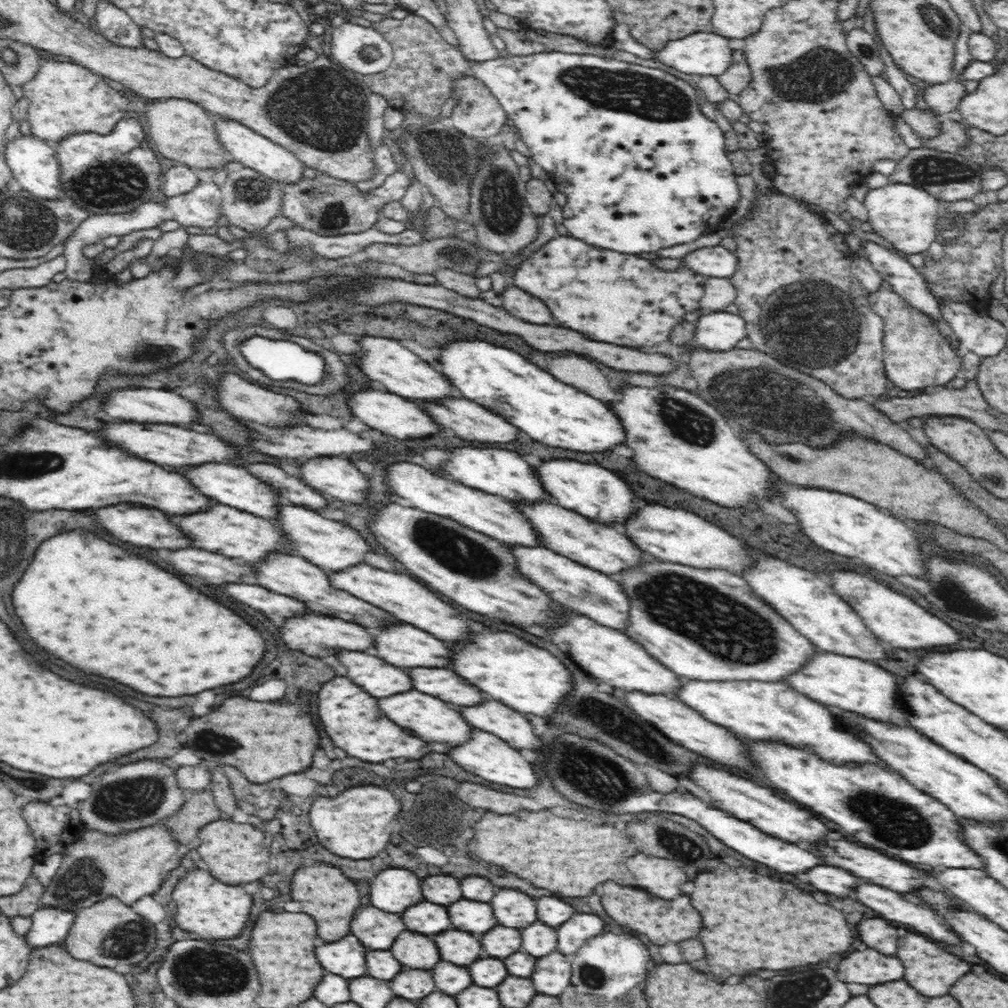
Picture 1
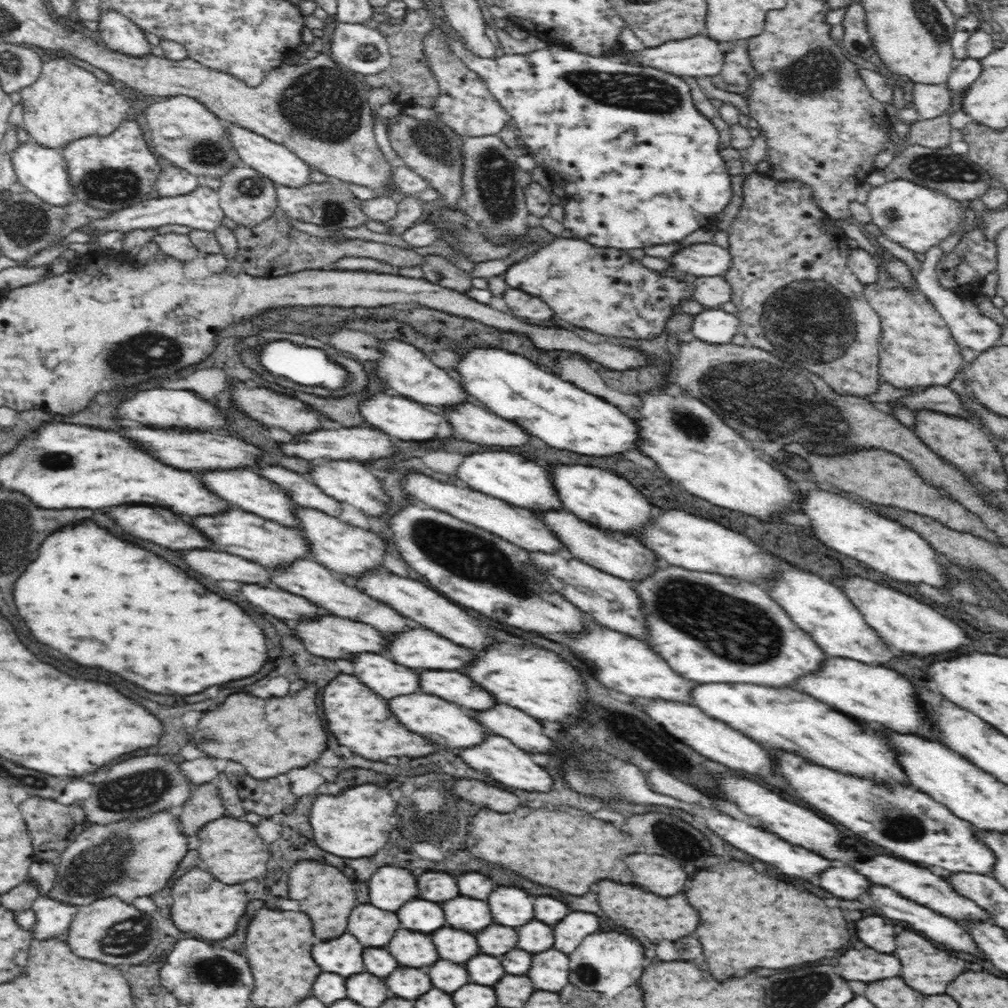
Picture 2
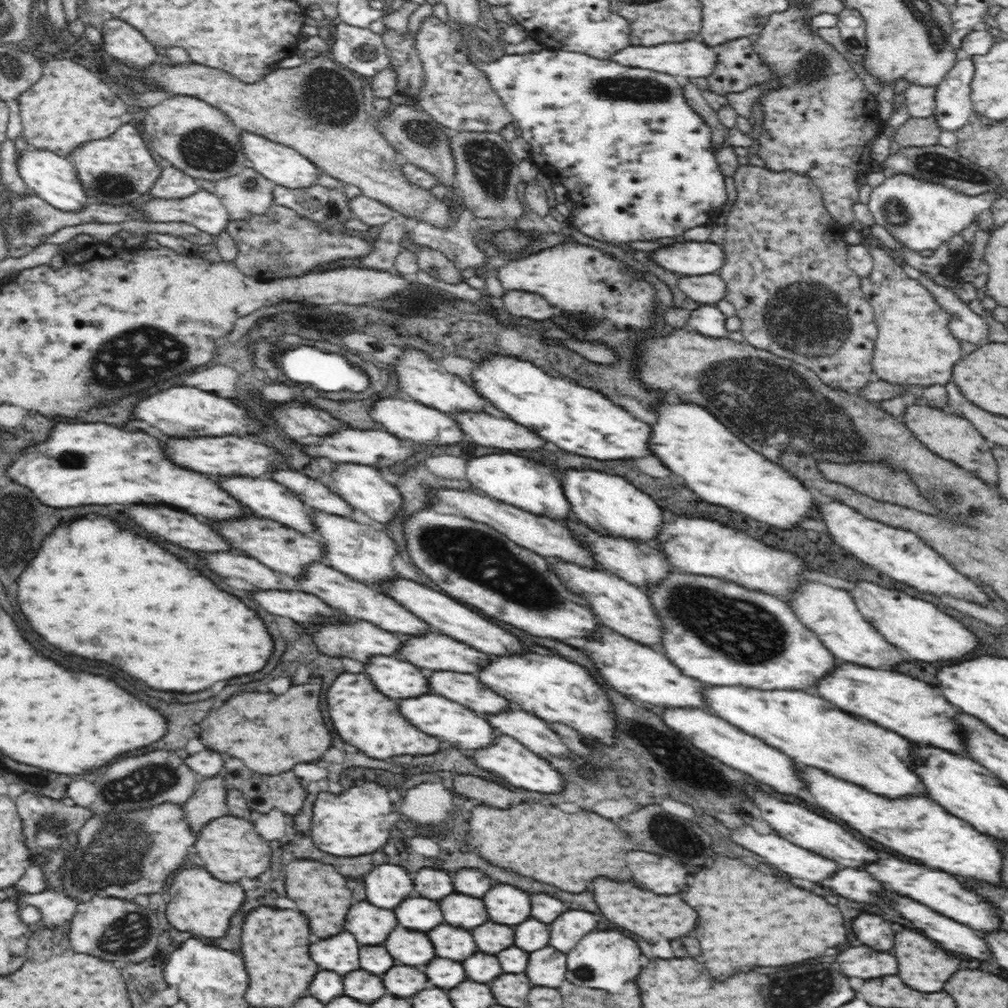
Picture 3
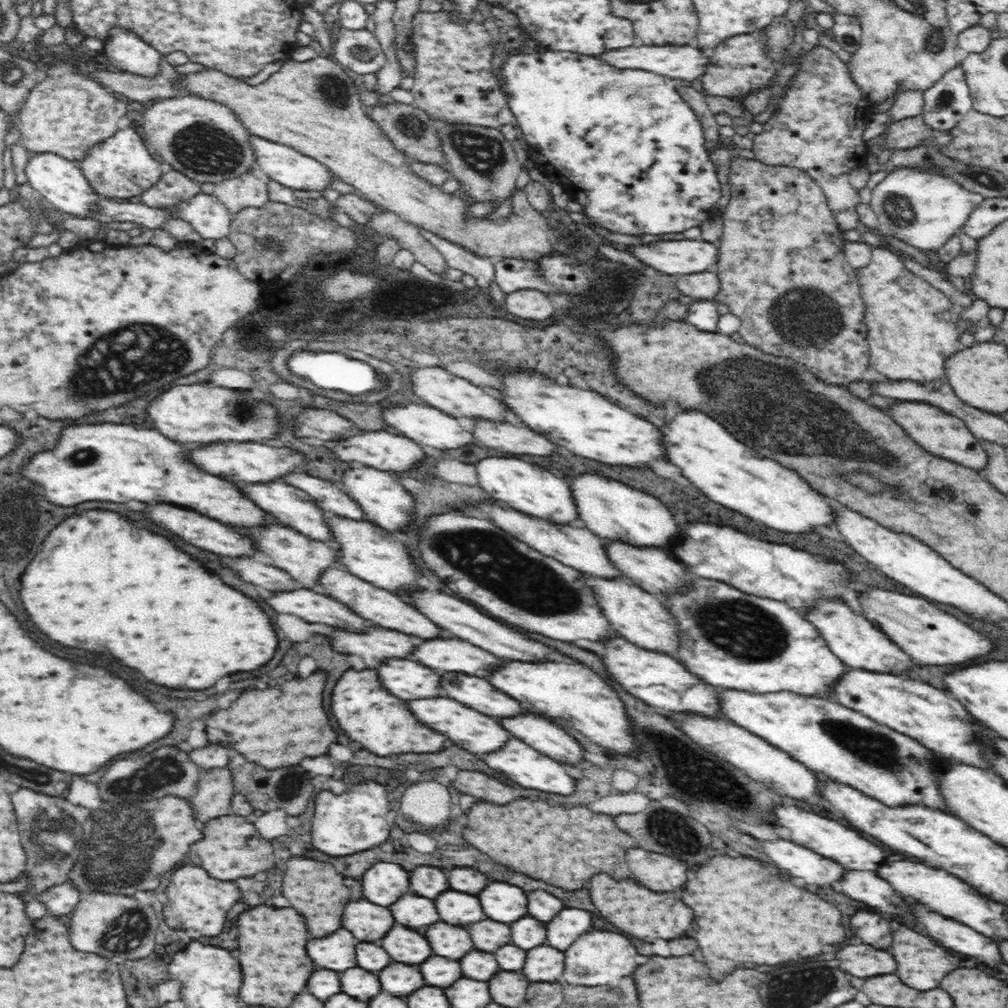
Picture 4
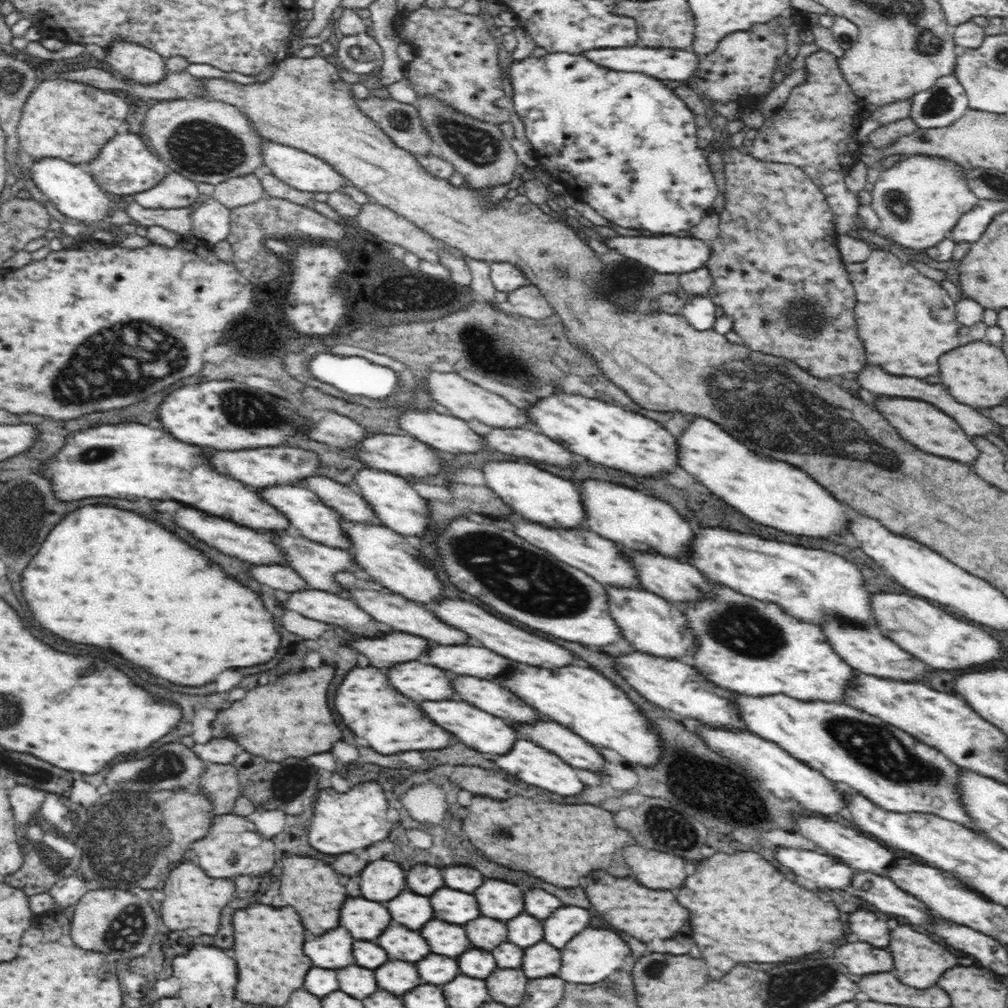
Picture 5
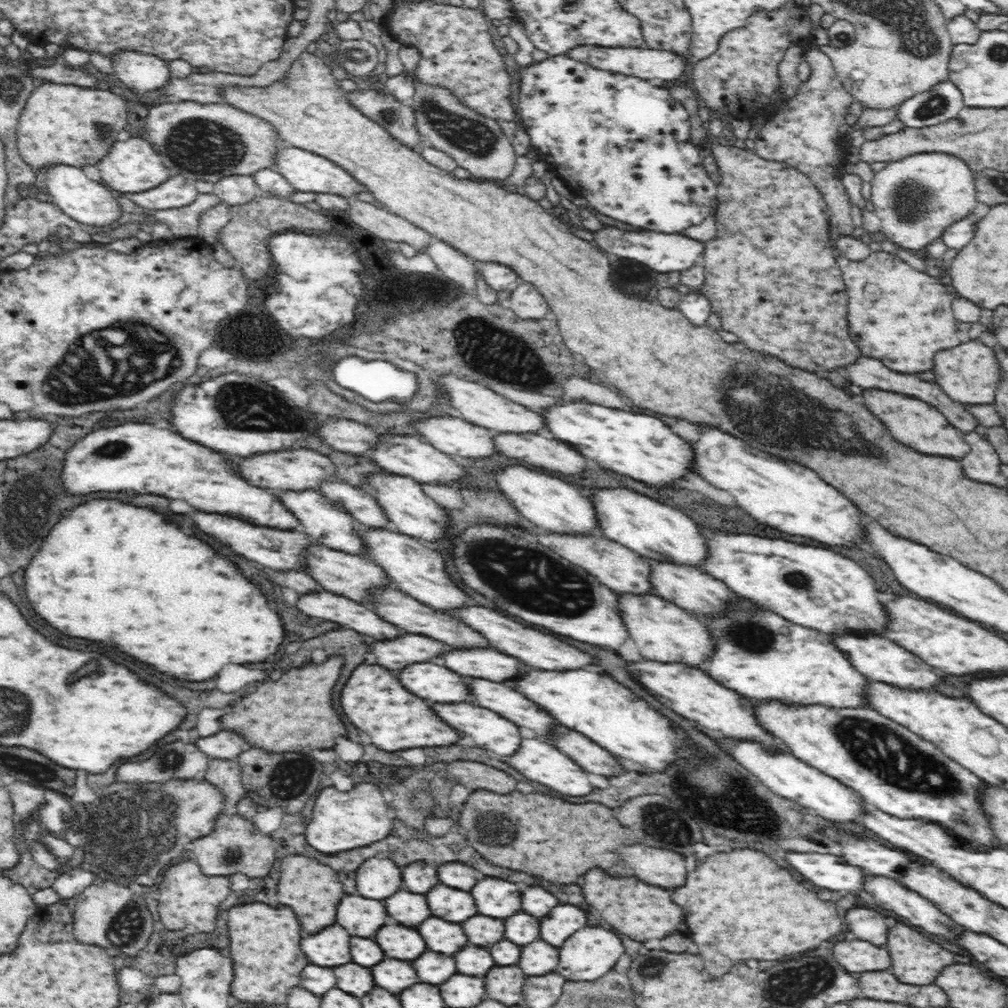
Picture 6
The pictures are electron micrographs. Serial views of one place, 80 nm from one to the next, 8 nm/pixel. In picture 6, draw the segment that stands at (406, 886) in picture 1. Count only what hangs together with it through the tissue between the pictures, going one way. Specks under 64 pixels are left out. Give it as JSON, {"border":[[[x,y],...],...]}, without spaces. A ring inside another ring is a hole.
{"border":[[[370,858],[356,870],[356,888],[364,898],[384,900],[402,886],[402,872],[392,860]]]}

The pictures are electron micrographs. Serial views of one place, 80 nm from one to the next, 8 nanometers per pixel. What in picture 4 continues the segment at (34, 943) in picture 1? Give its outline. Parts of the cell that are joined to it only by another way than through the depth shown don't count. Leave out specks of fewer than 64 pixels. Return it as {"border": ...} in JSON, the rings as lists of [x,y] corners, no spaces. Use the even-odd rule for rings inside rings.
{"border":[[[69,879],[51,886],[48,890],[32,896],[30,893],[23,894],[26,902],[35,898],[47,906],[47,912],[60,918],[67,918],[74,910],[76,904],[81,899],[82,894],[79,892],[73,882]]]}

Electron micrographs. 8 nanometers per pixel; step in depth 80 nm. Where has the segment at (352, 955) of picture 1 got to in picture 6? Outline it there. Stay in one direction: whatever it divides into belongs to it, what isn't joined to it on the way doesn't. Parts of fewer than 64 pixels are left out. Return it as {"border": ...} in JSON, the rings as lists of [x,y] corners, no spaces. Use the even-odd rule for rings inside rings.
{"border":[[[334,924],[322,934],[302,938],[302,950],[316,966],[342,966],[350,962],[350,934]]]}

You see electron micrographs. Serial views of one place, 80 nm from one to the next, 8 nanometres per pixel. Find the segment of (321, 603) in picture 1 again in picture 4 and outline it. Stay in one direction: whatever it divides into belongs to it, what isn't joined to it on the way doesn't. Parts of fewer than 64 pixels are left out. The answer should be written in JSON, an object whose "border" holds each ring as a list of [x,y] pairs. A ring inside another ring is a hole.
{"border":[[[328,567],[319,576],[314,590],[318,594],[326,594],[338,602],[344,602],[356,614],[360,614],[366,620],[376,622],[378,626],[398,630],[404,634],[412,634],[412,636],[420,636],[420,638],[442,638],[442,634],[438,634],[438,630],[434,630],[434,622],[430,622],[430,618],[422,618],[422,614],[418,614],[418,610],[414,610],[414,606],[406,606],[406,602],[402,602],[402,598],[398,598],[396,593],[362,581],[361,578],[354,577],[344,569],[338,570],[337,567]]]}

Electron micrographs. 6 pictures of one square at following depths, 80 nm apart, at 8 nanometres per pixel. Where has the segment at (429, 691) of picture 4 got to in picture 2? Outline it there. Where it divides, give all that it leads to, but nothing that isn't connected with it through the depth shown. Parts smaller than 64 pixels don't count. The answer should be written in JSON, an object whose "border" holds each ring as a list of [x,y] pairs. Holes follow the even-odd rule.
{"border":[[[358,654],[354,660],[354,674],[382,698],[420,692],[418,674],[390,662],[380,654]]]}

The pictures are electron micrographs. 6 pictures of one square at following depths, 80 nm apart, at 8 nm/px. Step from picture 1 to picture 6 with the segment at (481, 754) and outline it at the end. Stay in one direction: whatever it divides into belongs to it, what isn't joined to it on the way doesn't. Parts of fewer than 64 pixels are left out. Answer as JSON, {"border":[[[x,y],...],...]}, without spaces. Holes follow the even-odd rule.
{"border":[[[526,738],[520,744],[520,750],[508,760],[508,764],[512,768],[516,768],[518,772],[522,772],[526,778],[542,782],[542,784],[550,784],[548,788],[566,794],[566,796],[582,796],[582,794],[592,794],[594,786],[588,780],[588,774],[584,770],[578,770],[578,766],[574,766],[574,762],[570,762],[570,758],[562,758],[562,754],[558,754],[558,750],[554,750],[554,746],[546,746],[546,742],[542,742],[540,738]]]}

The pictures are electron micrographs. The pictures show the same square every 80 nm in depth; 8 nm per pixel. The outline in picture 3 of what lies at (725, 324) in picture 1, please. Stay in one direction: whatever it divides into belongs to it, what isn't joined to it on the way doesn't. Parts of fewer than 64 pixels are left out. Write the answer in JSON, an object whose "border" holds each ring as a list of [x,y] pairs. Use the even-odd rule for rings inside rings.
{"border":[[[700,303],[695,309],[690,310],[686,327],[708,337],[727,336],[728,332],[723,326],[724,319],[725,316],[716,304]]]}

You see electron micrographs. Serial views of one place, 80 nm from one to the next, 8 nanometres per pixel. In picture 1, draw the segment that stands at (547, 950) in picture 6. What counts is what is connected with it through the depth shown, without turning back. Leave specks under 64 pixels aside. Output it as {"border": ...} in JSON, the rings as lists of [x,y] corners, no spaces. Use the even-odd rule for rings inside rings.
{"border":[[[556,950],[536,959],[530,979],[537,992],[560,996],[571,984],[571,973],[571,959]]]}

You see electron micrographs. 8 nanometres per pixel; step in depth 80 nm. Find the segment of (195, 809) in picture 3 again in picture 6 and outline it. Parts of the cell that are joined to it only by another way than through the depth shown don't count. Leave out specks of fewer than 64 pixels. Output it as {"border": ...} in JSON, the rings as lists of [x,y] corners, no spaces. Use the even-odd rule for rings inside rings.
{"border":[[[210,758],[205,780],[221,790],[225,796],[226,806],[234,806],[247,796],[247,789],[243,785],[242,769],[236,759]]]}

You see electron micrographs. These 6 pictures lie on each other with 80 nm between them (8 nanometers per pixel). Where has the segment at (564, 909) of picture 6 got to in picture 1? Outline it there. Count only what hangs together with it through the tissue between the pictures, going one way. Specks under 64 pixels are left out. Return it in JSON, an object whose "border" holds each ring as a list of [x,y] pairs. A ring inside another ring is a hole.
{"border":[[[574,913],[568,921],[555,927],[557,951],[572,956],[585,945],[588,938],[602,933],[604,922],[594,914]]]}

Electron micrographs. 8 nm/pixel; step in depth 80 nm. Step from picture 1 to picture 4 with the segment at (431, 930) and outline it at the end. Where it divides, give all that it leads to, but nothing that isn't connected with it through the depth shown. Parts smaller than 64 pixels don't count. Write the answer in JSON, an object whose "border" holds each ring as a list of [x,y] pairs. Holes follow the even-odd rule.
{"border":[[[408,896],[398,898],[394,906],[390,906],[396,922],[408,926],[408,928],[426,928],[434,922],[440,920],[436,906],[432,900],[422,898],[422,896]]]}

